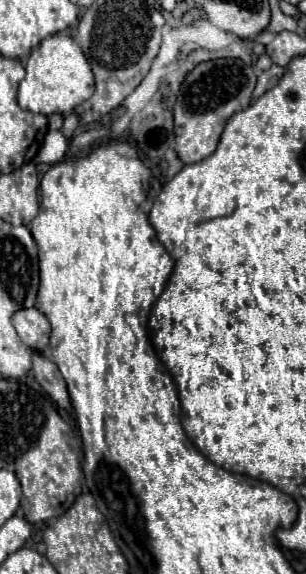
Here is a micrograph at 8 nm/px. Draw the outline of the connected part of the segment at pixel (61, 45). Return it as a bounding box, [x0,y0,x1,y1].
[17,35,93,115]

